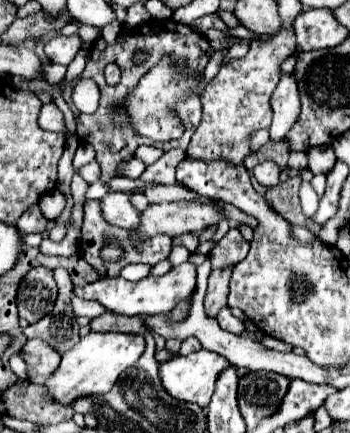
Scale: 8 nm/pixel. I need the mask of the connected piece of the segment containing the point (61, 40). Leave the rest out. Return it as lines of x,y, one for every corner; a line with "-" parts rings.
58,34
46,44
46,54
52,62
68,66
74,60
74,56
80,52
80,48
82,48
82,40
78,34
72,34
72,36

